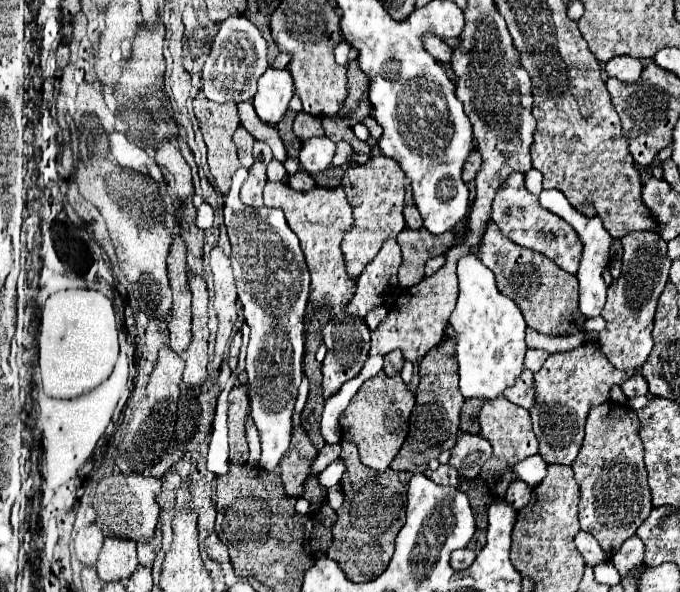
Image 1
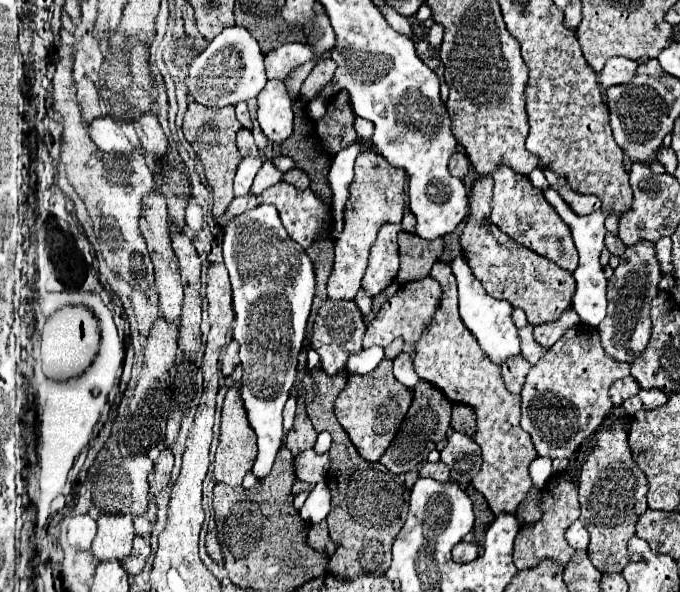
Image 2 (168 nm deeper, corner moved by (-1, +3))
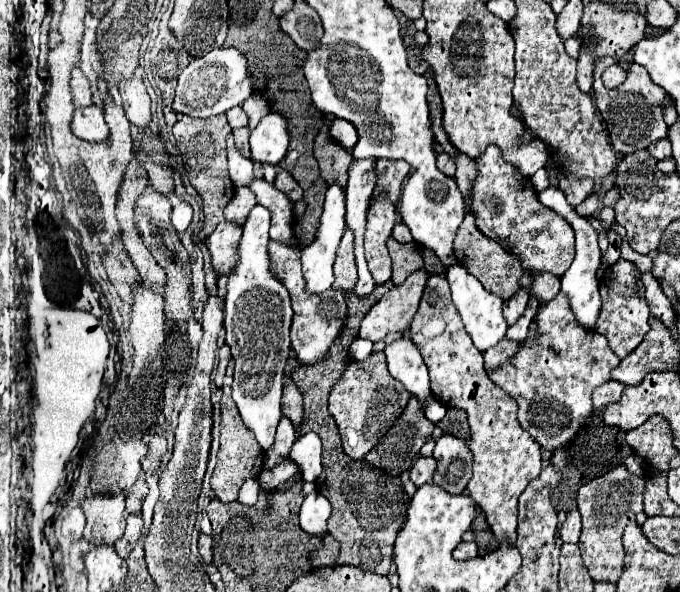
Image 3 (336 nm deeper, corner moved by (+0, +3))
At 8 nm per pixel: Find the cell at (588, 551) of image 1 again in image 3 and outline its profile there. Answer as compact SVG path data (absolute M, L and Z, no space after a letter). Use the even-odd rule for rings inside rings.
M571 510L567 514L567 520L561 524L561 530L559 530L559 538L563 542L573 542L577 544L579 542L579 534L581 534L581 516L579 516L579 510Z

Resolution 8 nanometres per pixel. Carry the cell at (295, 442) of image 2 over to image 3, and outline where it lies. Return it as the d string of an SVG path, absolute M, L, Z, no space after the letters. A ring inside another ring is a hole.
M289 378L289 382L283 386L283 400L281 400L281 410L283 414L293 422L295 430L299 432L299 424L303 418L303 398L295 382Z

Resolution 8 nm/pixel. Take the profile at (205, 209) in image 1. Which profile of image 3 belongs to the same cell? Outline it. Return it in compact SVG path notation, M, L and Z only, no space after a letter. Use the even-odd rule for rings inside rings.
M177 202L177 204L173 206L171 224L173 224L173 228L175 228L179 234L189 228L191 218L193 218L193 208L191 208L187 202Z

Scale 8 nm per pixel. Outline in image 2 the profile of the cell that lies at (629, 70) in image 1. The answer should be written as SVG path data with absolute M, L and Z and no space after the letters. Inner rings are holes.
M610 58L608 64L602 68L602 72L598 74L598 82L608 88L614 84L626 84L634 72L638 68L638 62L628 60L628 58Z

